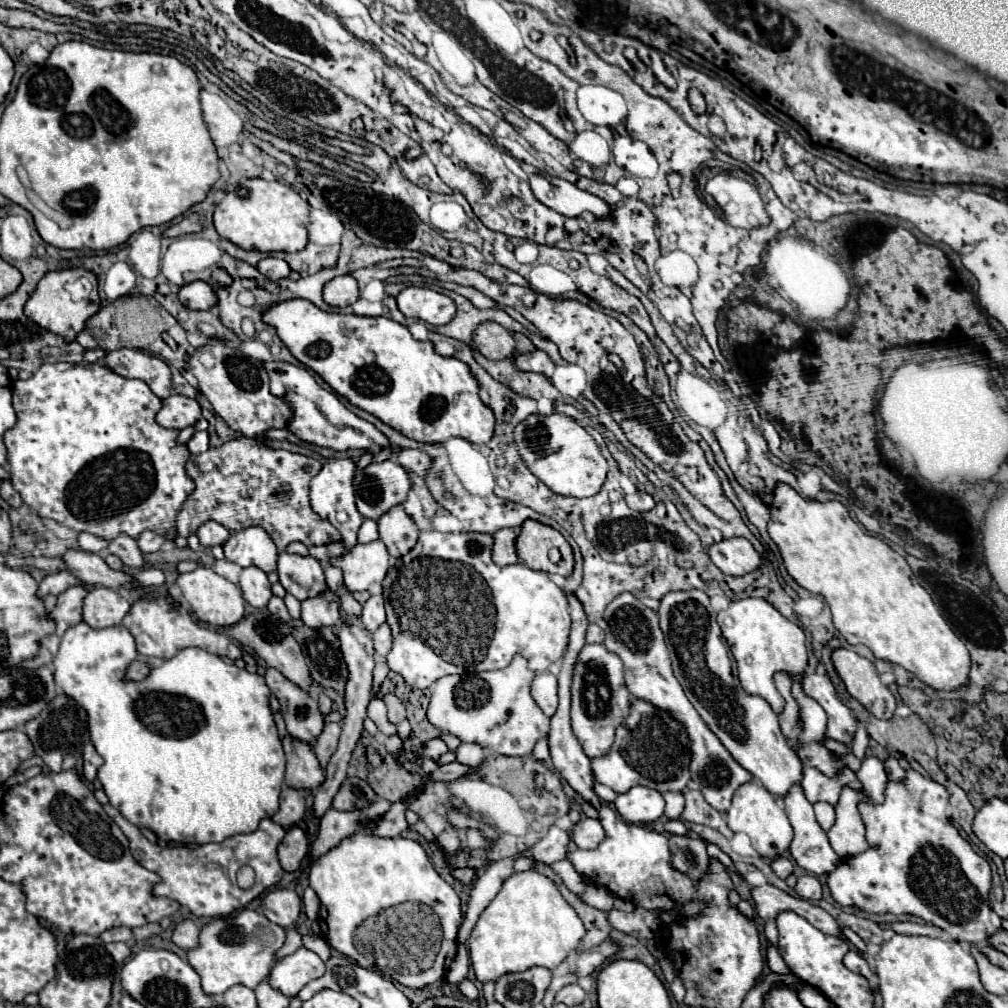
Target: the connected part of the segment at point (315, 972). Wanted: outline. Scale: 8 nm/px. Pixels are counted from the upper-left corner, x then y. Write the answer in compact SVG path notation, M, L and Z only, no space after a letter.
M300 947L296 953L282 957L270 971L268 983L286 997L296 997L298 991L312 979L322 977L324 961L310 949Z

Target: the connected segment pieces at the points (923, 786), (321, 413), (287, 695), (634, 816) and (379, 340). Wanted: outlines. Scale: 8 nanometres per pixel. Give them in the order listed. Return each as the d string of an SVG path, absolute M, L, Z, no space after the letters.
M908 769L904 783L890 781L886 787L886 799L880 805L860 805L860 815L866 825L868 849L858 857L848 857L828 875L830 895L838 905L858 907L866 913L894 913L914 915L940 927L946 939L960 943L988 941L996 929L990 923L988 891L992 885L990 865L984 857L976 855L970 843L958 833L946 815L948 793L930 777L922 777L918 771Z
M264 361L264 369L270 377L270 393L286 401L290 409L294 411L294 417L288 421L288 429L298 439L314 443L318 447L330 447L336 451L364 449L364 451L374 453L376 449L378 453L384 447L392 447L394 453L398 453L398 447L392 445L382 431L378 431L372 423L360 419L358 415L354 415L346 405L340 403L340 399L334 393L322 389L304 367L296 367L284 361Z
M268 667L264 679L272 695L280 701L280 713L286 721L288 735L312 745L324 729L318 699L310 693L302 693L302 689L298 689L292 681L286 681L286 677L282 677L276 669Z
M634 787L624 795L618 795L616 809L628 823L652 823L664 813L664 799L656 789Z
M288 299L262 311L262 321L272 325L288 351L318 373L338 395L414 441L444 443L450 437L462 437L470 443L486 443L494 435L494 413L480 401L478 383L468 365L454 357L436 355L430 341L416 341L404 325L392 319L326 313L306 299Z

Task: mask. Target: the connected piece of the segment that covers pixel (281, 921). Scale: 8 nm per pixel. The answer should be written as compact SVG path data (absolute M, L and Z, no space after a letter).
M274 889L262 899L264 917L280 927L294 925L300 915L300 907L302 901L294 889Z

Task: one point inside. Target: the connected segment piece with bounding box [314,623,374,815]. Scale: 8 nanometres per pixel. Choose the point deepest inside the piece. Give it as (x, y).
(356, 644)

